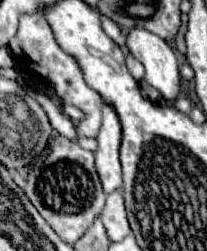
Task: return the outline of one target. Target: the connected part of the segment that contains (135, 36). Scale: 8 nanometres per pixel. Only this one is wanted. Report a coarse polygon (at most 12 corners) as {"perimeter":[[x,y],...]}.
{"perimeter":[[143,28],[127,36],[145,82],[173,102],[181,76],[171,46]]}

